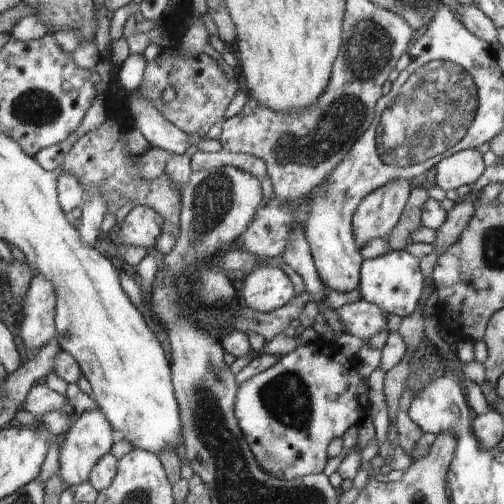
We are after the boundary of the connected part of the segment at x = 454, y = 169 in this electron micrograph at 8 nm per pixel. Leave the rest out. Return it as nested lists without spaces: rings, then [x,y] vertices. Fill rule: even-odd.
[[[467,149],[446,155],[436,166],[436,185],[444,191],[457,190],[462,185],[474,185],[484,174],[483,154]]]

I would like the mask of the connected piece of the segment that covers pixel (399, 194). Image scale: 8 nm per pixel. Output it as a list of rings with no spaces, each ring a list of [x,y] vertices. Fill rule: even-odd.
[[[399,179],[389,181],[363,198],[353,217],[353,234],[358,249],[390,235],[408,203],[408,196],[410,184]]]

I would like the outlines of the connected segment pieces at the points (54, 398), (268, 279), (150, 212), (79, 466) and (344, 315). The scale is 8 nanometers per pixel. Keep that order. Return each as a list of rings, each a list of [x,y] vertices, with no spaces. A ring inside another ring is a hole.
[[[45,383],[36,384],[23,409],[35,415],[38,420],[55,411],[65,411],[69,406],[68,396],[54,392]]]
[[[263,265],[251,271],[242,292],[242,302],[250,309],[270,313],[294,299],[294,286],[282,269]]]
[[[139,205],[121,224],[117,242],[123,247],[135,245],[152,250],[159,245],[165,228],[165,219],[160,212],[145,205]]]
[[[100,406],[96,410],[84,413],[74,420],[74,426],[69,432],[66,443],[62,445],[60,452],[60,476],[68,488],[76,490],[82,482],[89,481],[91,473],[102,458],[109,456],[116,443],[115,429],[108,416],[101,410]]]
[[[363,298],[335,310],[342,320],[346,333],[369,341],[376,334],[387,331],[388,314],[379,305],[368,303]]]

